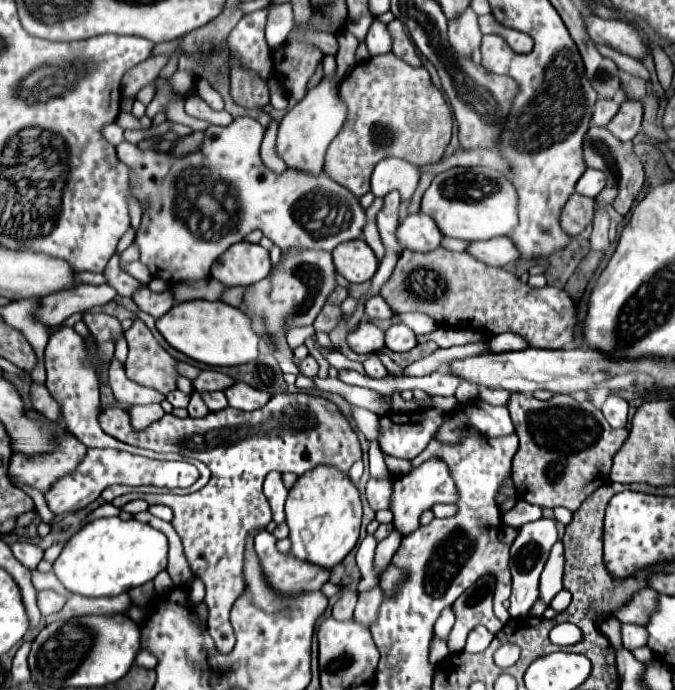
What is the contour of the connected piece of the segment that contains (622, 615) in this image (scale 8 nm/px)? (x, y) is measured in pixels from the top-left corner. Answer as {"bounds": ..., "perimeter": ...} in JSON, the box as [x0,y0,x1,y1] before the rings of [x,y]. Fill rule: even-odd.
{"bounds":[613,587,657,625],"perimeter":[[[643,587],[641,591],[633,593],[627,603],[615,609],[613,617],[619,619],[621,623],[637,623],[637,625],[645,623],[645,611],[649,611],[649,603],[653,603],[653,595],[657,595],[657,591],[653,591],[651,587]]]}

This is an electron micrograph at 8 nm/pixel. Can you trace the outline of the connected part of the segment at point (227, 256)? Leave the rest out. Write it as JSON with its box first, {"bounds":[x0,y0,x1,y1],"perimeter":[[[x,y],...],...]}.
{"bounds":[211,241,271,287],"perimeter":[[[241,241],[231,245],[211,267],[211,277],[227,287],[253,285],[271,271],[269,251],[261,245]]]}

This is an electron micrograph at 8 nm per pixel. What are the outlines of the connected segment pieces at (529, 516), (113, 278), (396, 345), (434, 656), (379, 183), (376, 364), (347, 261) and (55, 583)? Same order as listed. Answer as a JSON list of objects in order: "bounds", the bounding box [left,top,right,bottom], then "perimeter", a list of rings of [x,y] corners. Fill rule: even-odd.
[{"bounds":[501,499,543,529],"perimeter":[[[519,499],[517,505],[511,511],[503,513],[501,517],[503,517],[503,523],[505,525],[513,525],[513,527],[519,529],[521,525],[525,525],[529,521],[535,521],[535,519],[543,517],[543,509],[539,505],[529,505],[527,501]]]},{"bounds":[103,255,141,297],"perimeter":[[[117,255],[111,257],[111,261],[109,261],[109,265],[105,267],[103,275],[105,275],[107,283],[109,283],[119,295],[123,295],[123,297],[131,297],[133,291],[135,291],[137,287],[141,287],[141,283],[139,283],[137,279],[133,279],[129,273],[125,273],[125,271],[121,269],[120,257],[117,257]]]},{"bounds":[385,323,417,351],"perimeter":[[[393,323],[387,331],[385,331],[385,347],[391,351],[411,351],[417,345],[415,333],[401,323]]]},{"bounds":[429,639,449,665],"perimeter":[[[433,639],[433,643],[431,643],[431,653],[429,653],[431,663],[437,665],[437,663],[441,663],[447,655],[449,655],[447,645],[445,645],[445,643],[437,643],[437,639]]]},{"bounds":[371,159,419,199],"perimeter":[[[383,159],[377,163],[373,175],[371,175],[371,193],[375,197],[385,197],[389,191],[397,189],[401,193],[401,199],[409,199],[415,193],[415,187],[419,183],[417,167],[403,161],[403,159]]]},{"bounds":[363,353,389,379],"perimeter":[[[371,353],[371,355],[365,359],[363,367],[365,367],[367,377],[373,377],[373,379],[383,379],[383,377],[389,375],[389,371],[385,369],[385,365],[379,361],[377,353]]]},{"bounds":[333,241,377,283],"perimeter":[[[347,241],[333,249],[333,263],[335,269],[349,281],[349,283],[365,283],[377,271],[377,257],[373,249],[363,241]]]},{"bounds":[31,569,69,595],"perimeter":[[[33,569],[33,571],[31,571],[31,581],[33,581],[33,587],[35,587],[37,591],[41,591],[41,589],[57,589],[57,591],[61,591],[63,595],[69,595],[69,593],[61,587],[61,583],[59,583],[59,579],[55,577],[55,573],[39,573],[37,569]]]}]

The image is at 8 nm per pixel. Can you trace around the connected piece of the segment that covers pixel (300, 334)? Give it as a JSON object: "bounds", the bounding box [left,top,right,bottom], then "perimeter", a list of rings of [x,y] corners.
{"bounds":[287,325,315,349],"perimeter":[[[309,325],[309,327],[305,327],[305,329],[291,329],[289,333],[287,333],[287,341],[289,341],[289,345],[295,349],[297,345],[301,345],[301,343],[305,343],[305,339],[309,339],[309,337],[313,337],[315,335],[315,329]]]}

